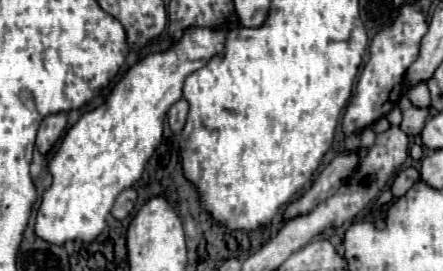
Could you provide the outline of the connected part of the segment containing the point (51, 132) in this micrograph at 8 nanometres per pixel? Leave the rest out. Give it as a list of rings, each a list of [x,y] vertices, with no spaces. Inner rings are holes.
[[[56,113],[56,115],[50,115],[42,121],[40,129],[38,129],[38,137],[36,137],[36,147],[42,155],[46,155],[54,143],[60,139],[62,131],[66,129],[66,115],[64,113]]]

